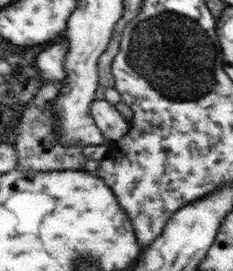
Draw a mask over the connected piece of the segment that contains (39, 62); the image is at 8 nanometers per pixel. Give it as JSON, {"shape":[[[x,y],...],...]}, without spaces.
{"shape":[[[62,38],[57,40],[54,45],[50,45],[40,56],[36,57],[36,68],[39,68],[42,82],[49,80],[63,80],[67,76],[65,70],[65,60],[70,50],[70,42]]]}

